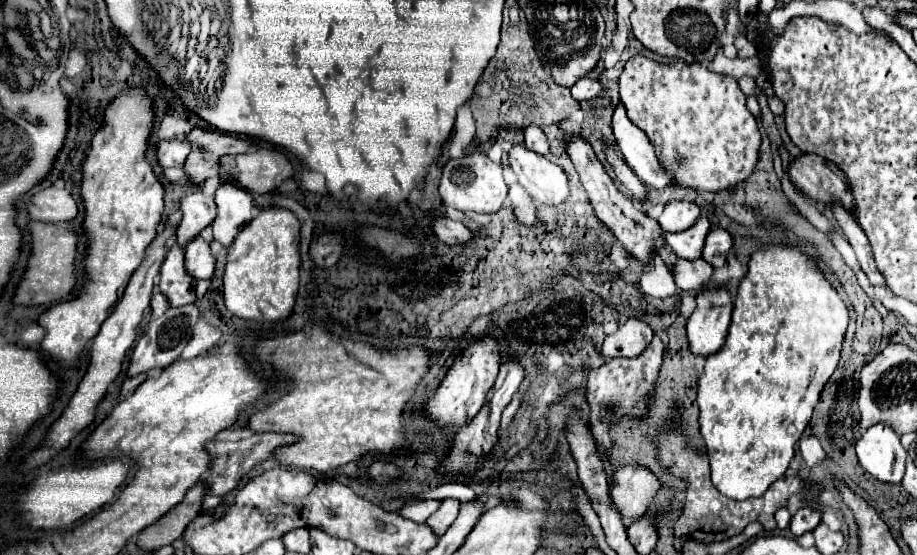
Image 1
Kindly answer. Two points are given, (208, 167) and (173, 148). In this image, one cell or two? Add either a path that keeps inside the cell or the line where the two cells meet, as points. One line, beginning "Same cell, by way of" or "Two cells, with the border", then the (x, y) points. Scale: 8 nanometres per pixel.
Two cells, with the border (184, 168), (187, 157), (191, 154), (191, 151), (194, 149), (194, 146)

